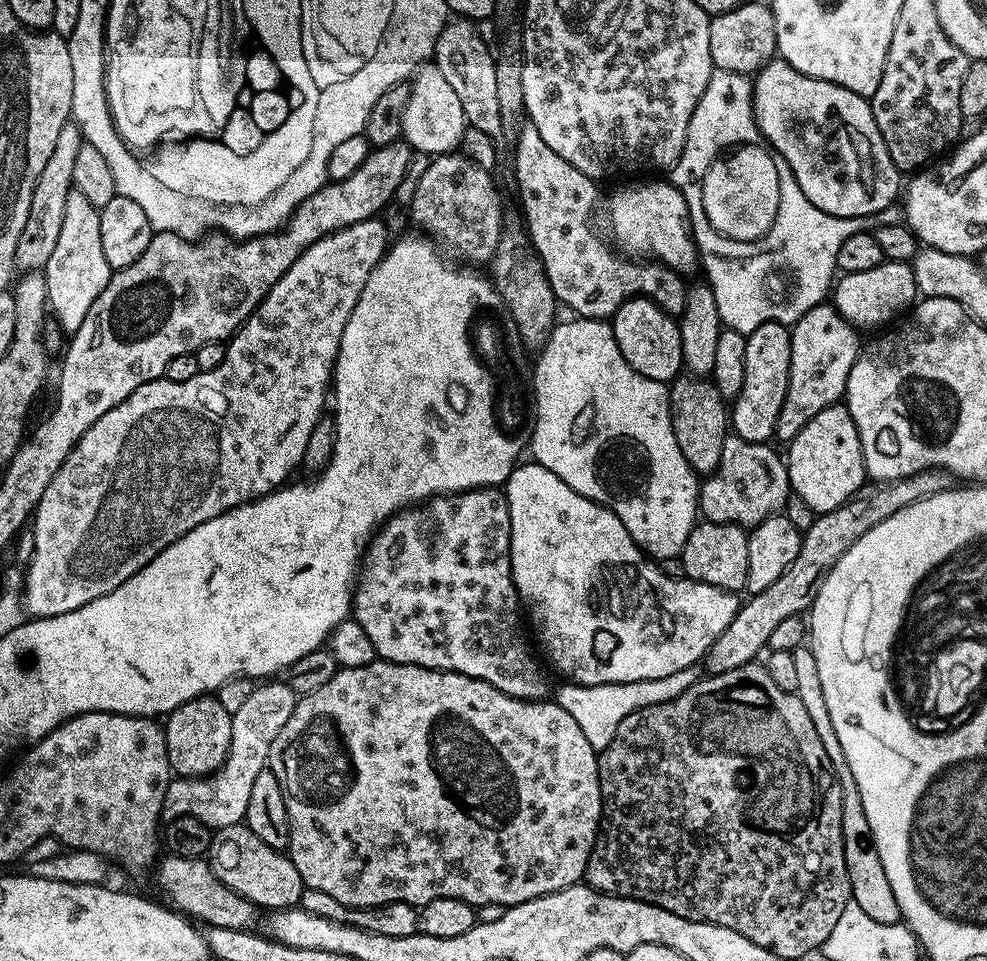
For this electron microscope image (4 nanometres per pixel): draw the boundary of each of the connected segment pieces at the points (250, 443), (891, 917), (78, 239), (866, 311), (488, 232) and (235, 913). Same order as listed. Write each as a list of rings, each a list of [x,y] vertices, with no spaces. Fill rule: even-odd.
[[[373,218],[354,222],[354,226],[346,226],[323,236],[318,242],[311,244],[305,252],[292,263],[290,270],[274,282],[274,286],[262,298],[262,302],[241,324],[236,335],[231,337],[226,344],[226,366],[221,366],[209,372],[200,372],[194,378],[186,382],[174,382],[173,380],[152,380],[149,384],[138,386],[130,398],[126,398],[114,410],[106,410],[86,434],[82,434],[80,441],[70,450],[66,462],[54,474],[50,486],[46,486],[46,494],[38,502],[31,521],[30,530],[34,534],[34,554],[29,558],[26,571],[22,576],[23,607],[29,617],[39,618],[42,616],[57,616],[66,614],[70,610],[78,610],[86,606],[86,602],[94,602],[94,598],[110,594],[130,574],[142,570],[142,566],[149,564],[166,546],[178,542],[182,534],[194,530],[194,526],[202,526],[202,522],[210,522],[210,518],[218,518],[218,514],[228,512],[248,500],[256,500],[260,496],[266,496],[276,491],[289,479],[288,476],[297,467],[304,463],[306,444],[310,442],[310,434],[314,434],[314,426],[325,415],[324,399],[329,399],[330,385],[334,380],[336,355],[340,349],[342,330],[346,330],[346,322],[362,294],[362,286],[366,286],[366,278],[378,266],[385,252],[390,247],[390,235],[388,228],[383,224],[383,219]]]
[[[801,646],[794,651],[794,663],[798,674],[798,690],[796,696],[806,706],[806,714],[810,714],[810,722],[814,722],[814,730],[818,730],[818,738],[822,738],[822,746],[826,746],[826,754],[832,763],[838,782],[842,786],[842,842],[846,854],[846,866],[850,874],[852,899],[874,922],[899,924],[902,917],[898,910],[898,902],[894,898],[894,890],[890,890],[890,882],[886,878],[886,870],[882,870],[882,858],[878,858],[878,846],[874,846],[874,838],[870,830],[870,821],[866,819],[866,809],[862,807],[862,798],[858,794],[858,786],[854,782],[854,774],[850,774],[850,766],[846,762],[846,754],[842,754],[842,746],[838,746],[838,734],[834,734],[834,722],[830,722],[830,710],[826,710],[826,694],[822,694],[822,682],[818,679],[818,662],[814,658],[811,647]]]
[[[75,190],[66,198],[66,215],[62,217],[62,231],[58,234],[54,254],[50,254],[50,262],[46,262],[42,271],[46,278],[48,306],[51,315],[56,315],[55,323],[61,333],[76,332],[78,326],[86,322],[86,314],[90,314],[94,298],[98,298],[98,294],[106,290],[114,269],[106,262],[106,254],[102,250],[100,209],[90,206],[89,200]]]
[[[885,260],[883,264],[865,272],[843,273],[835,281],[834,296],[835,292],[834,307],[860,330],[872,328],[875,324],[891,325],[897,317],[907,313],[910,306],[915,305],[918,300],[911,263],[903,264],[897,260]]]
[[[463,154],[431,157],[426,172],[418,179],[410,205],[412,220],[421,233],[427,234],[449,253],[465,256],[468,259],[465,261],[472,266],[487,265],[496,255],[506,223],[500,209],[500,192],[492,181],[492,174]]]
[[[165,855],[165,860],[159,861],[160,869],[156,872],[156,880],[160,883],[160,888],[169,896],[171,907],[175,911],[191,918],[193,921],[199,922],[201,925],[222,926],[223,928],[248,928],[251,920],[258,915],[258,909],[244,896],[240,896],[234,890],[230,890],[230,886],[226,886],[222,882],[218,882],[218,878],[214,874],[214,870],[209,866],[207,859],[201,858],[182,858],[181,856]]]

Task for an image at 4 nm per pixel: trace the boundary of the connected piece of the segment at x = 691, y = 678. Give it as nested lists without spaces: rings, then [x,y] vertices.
[[[695,667],[686,670],[678,670],[678,674],[666,674],[666,678],[654,678],[653,680],[639,680],[638,682],[622,682],[621,684],[599,684],[598,686],[586,686],[585,684],[573,684],[571,682],[561,683],[561,688],[557,690],[556,696],[554,692],[555,703],[562,706],[562,710],[566,710],[566,714],[570,714],[570,718],[574,718],[574,722],[578,722],[582,734],[586,734],[586,742],[590,742],[590,746],[597,750],[602,750],[606,746],[610,746],[610,738],[614,738],[614,730],[618,730],[622,718],[626,718],[630,714],[634,714],[634,710],[642,710],[646,706],[654,706],[662,702],[670,702],[674,698],[678,698],[678,694],[682,694],[695,684],[698,679],[698,673]]]

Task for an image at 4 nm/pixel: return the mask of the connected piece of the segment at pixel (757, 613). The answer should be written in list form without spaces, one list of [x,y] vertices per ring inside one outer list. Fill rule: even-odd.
[[[927,468],[906,478],[865,482],[860,491],[842,506],[819,513],[813,519],[810,530],[801,535],[798,558],[794,558],[794,562],[786,566],[782,578],[766,586],[766,590],[751,593],[747,597],[749,600],[745,599],[741,603],[738,614],[734,614],[734,622],[730,622],[730,626],[726,626],[726,630],[722,630],[722,634],[713,642],[706,657],[707,671],[717,676],[726,670],[753,663],[760,652],[768,647],[768,639],[778,622],[786,622],[786,618],[807,613],[811,609],[820,584],[840,561],[842,554],[846,554],[846,550],[854,546],[858,538],[862,538],[862,534],[878,526],[878,522],[890,518],[890,514],[898,514],[898,510],[914,502],[925,500],[934,494],[942,494],[953,487],[953,484],[954,477],[946,469]]]

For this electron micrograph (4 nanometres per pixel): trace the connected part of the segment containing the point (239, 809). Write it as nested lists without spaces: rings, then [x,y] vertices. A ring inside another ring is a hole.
[[[276,682],[257,683],[252,689],[250,699],[238,711],[232,713],[230,750],[226,754],[224,765],[220,767],[218,774],[169,779],[166,794],[162,798],[161,821],[167,822],[174,818],[189,816],[190,818],[198,818],[198,822],[202,822],[207,828],[213,830],[245,823],[244,815],[246,814],[246,806],[250,806],[250,793],[254,781],[257,780],[258,774],[262,774],[268,768],[270,746],[274,742],[278,730],[282,730],[282,726],[286,726],[286,722],[290,722],[290,714],[294,714],[294,706],[298,699],[291,683],[272,683]]]

